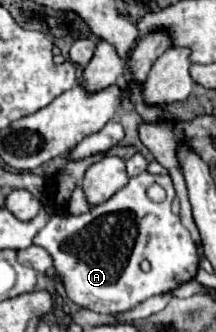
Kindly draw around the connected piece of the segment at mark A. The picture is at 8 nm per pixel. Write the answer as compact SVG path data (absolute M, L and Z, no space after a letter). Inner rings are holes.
M145 171L139 177L129 179L129 183L109 201L91 207L91 211L83 215L53 215L35 237L35 245L51 255L53 269L61 277L67 297L73 303L95 313L129 311L153 295L169 293L181 283L191 281L199 269L197 245L181 225L179 217L123 217L173 215L173 197L175 189L169 175L149 175ZM153 183L159 183L167 191L163 203L153 203L147 197L147 189ZM143 259L151 263L149 273L139 267Z

